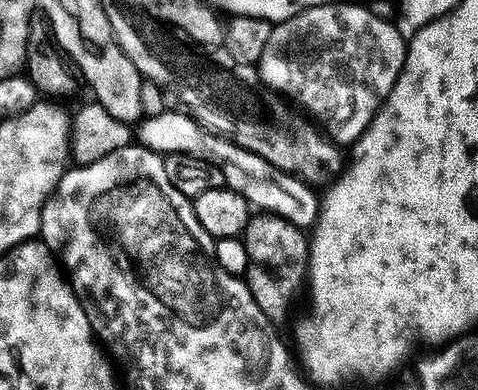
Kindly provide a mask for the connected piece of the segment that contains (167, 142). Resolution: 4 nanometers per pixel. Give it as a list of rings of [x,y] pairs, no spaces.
[[[166,111],[162,115],[145,118],[138,127],[140,128],[139,144],[161,155],[185,153],[200,157],[204,161],[211,161],[212,164],[227,170],[226,177],[231,188],[243,195],[249,206],[265,213],[274,213],[292,222],[299,229],[307,230],[308,225],[312,227],[317,224],[322,213],[322,201],[318,193],[316,197],[315,191],[312,190],[315,188],[309,182],[297,177],[294,173],[287,173],[276,165],[271,165],[265,157],[246,151],[227,137],[221,137],[219,133],[205,129],[187,112],[179,112]]]

